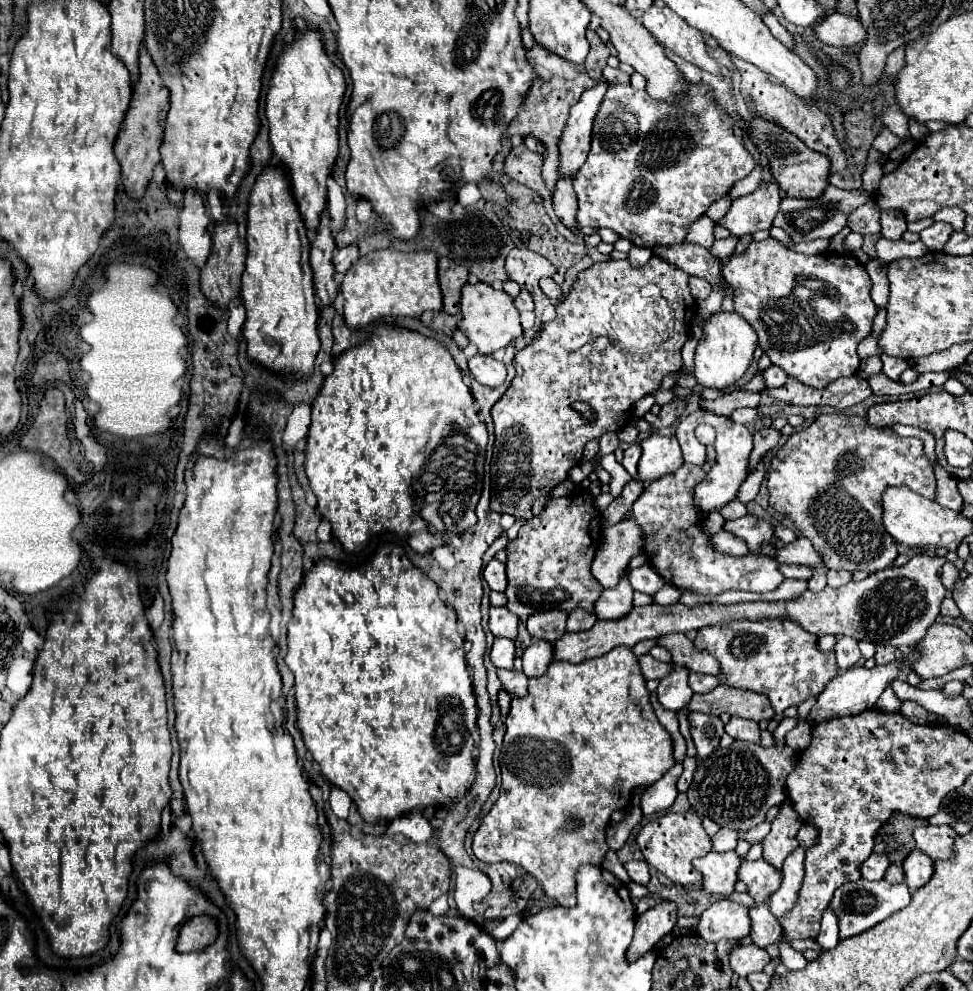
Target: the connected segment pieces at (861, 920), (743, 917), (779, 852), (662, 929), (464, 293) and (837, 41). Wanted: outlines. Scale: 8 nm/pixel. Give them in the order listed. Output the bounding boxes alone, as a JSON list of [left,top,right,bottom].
[[829,879,911,939],[697,899,751,941],[761,801,803,869],[625,901,677,961],[459,283,523,355],[813,13,867,47]]

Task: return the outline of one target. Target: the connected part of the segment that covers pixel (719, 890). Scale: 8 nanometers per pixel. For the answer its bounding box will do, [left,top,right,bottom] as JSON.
[693,851,741,897]

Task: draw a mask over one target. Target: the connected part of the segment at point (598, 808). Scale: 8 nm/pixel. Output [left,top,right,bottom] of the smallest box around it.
[473,647,675,907]

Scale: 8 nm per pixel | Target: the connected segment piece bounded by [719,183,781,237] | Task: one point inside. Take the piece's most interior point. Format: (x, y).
(754, 212)

